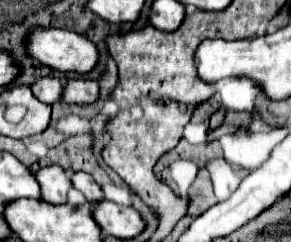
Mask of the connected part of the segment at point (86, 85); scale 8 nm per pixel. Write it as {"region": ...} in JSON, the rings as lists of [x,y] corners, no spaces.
{"region":[[[67,78],[63,90],[63,102],[67,104],[91,104],[97,100],[99,84],[95,80],[85,78]]]}

